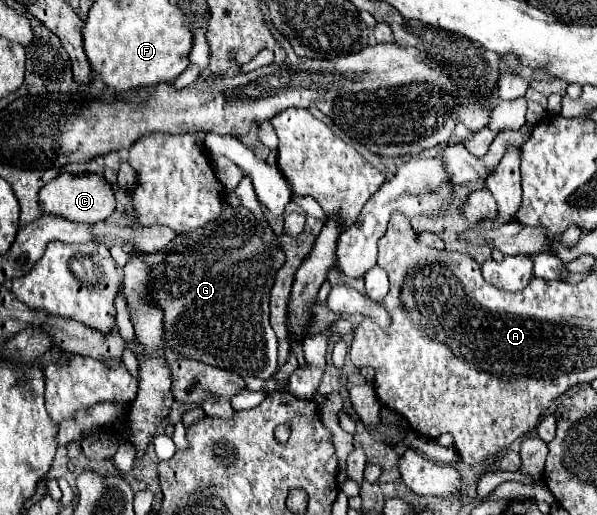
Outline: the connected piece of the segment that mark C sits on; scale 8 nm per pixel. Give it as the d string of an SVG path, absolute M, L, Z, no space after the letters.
M61 173L61 177L55 177L53 181L49 181L49 185L45 185L45 189L41 189L39 205L47 215L59 215L73 223L95 225L99 221L105 221L115 211L115 197L111 185L101 175Z

